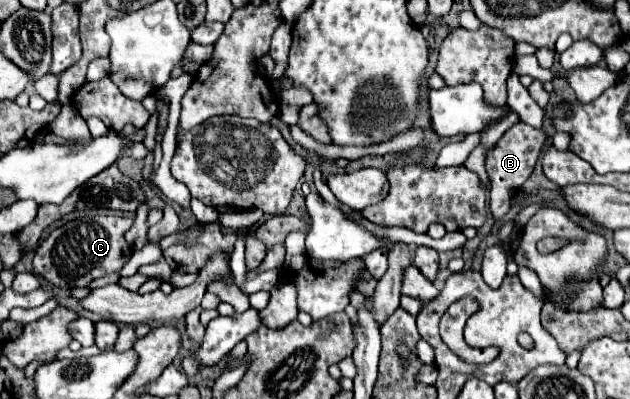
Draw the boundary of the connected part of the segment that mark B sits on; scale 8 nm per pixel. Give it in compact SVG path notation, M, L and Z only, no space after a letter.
M519 122L519 124L511 126L504 136L501 136L501 140L497 142L497 146L493 150L489 150L485 166L487 166L487 172L489 172L489 180L491 180L489 208L491 208L491 214L495 218L501 218L509 212L509 200L517 194L521 184L531 176L543 144L545 144L543 130L535 130L535 128Z

